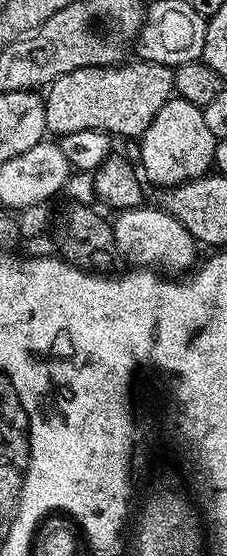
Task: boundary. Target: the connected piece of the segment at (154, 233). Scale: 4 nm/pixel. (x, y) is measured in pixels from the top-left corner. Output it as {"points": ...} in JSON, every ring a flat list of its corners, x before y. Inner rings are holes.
{"points":[[143,204,119,210,113,216,114,243,118,254,126,257,131,267,153,268,166,276,178,276,195,265,194,257,200,251,199,243,194,241,188,228,184,228,184,224,180,224,180,220,176,220,167,210,154,204]]}

